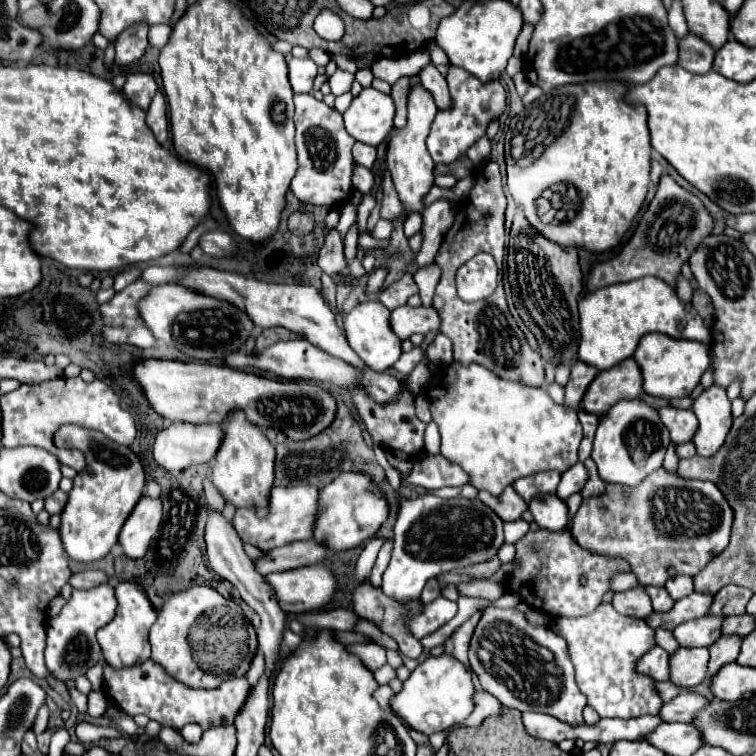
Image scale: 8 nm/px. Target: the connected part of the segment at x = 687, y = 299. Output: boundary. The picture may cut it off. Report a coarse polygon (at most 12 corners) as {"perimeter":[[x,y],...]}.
{"perimeter":[[682,274],[677,279],[677,295],[690,303],[693,288]]}

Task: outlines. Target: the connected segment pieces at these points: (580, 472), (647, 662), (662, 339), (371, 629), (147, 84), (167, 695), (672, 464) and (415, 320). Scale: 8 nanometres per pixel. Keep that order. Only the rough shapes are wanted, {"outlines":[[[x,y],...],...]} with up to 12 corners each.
{"outlines":[[[575,463],[561,475],[559,499],[579,493],[587,481],[583,463]],[[653,647],[637,661],[637,671],[669,681],[669,653]],[[649,333],[633,355],[643,391],[681,399],[709,367],[707,345]],[[360,619],[353,632],[368,636],[385,649],[399,651],[397,641],[389,639],[373,623]],[[129,73],[123,93],[147,109],[155,91],[153,75]],[[153,663],[113,671],[105,691],[129,715],[201,729],[231,725],[245,677],[191,689]],[[669,443],[663,467],[675,471],[679,455],[675,451],[675,443]],[[433,305],[397,307],[391,327],[399,339],[439,331]]]}

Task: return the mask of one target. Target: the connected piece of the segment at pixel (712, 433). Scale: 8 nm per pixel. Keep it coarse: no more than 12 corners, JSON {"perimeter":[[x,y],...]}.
{"perimeter":[[711,385],[693,403],[697,455],[711,457],[731,429],[725,387]]}

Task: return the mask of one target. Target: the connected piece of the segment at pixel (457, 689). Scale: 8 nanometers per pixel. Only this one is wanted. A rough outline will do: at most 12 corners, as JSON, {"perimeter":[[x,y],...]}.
{"perimeter":[[427,657],[391,699],[425,735],[475,709],[469,665]]}

